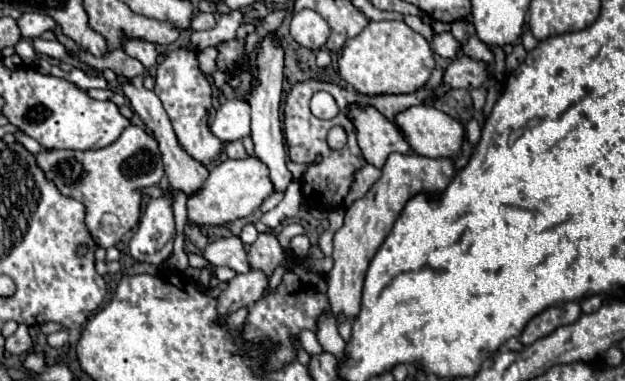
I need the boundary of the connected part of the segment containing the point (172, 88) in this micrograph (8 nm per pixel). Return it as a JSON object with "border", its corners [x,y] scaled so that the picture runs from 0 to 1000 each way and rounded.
{"border":[[[288,123],[266,144],[266,155],[250,181],[246,244],[256,255],[282,360],[291,391],[323,433],[333,433],[355,396],[355,370],[342,360],[333,339],[333,281],[339,281],[339,228],[317,181],[314,139],[301,123]]]}

